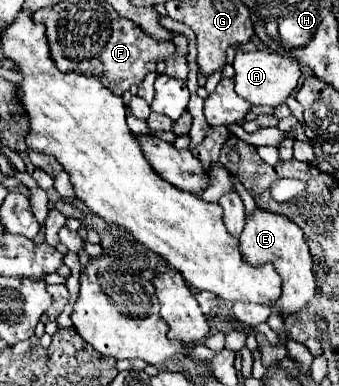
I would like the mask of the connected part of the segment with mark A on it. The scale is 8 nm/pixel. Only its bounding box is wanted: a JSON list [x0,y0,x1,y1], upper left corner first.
[234,50,302,106]

